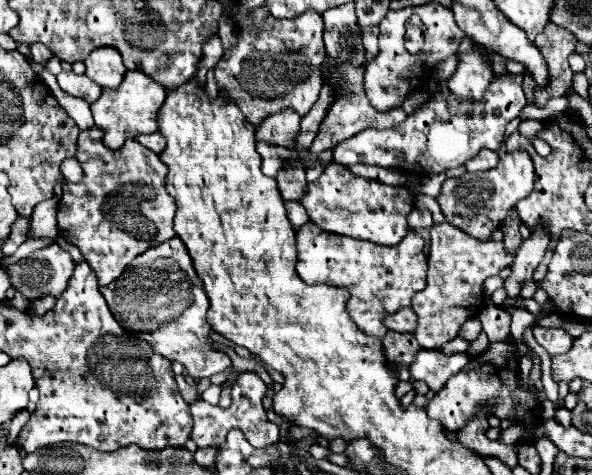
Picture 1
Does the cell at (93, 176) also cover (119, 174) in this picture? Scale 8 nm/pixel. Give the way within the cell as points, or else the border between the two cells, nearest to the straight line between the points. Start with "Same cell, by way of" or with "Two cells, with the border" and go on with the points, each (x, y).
Same cell, by way of (112, 168)

